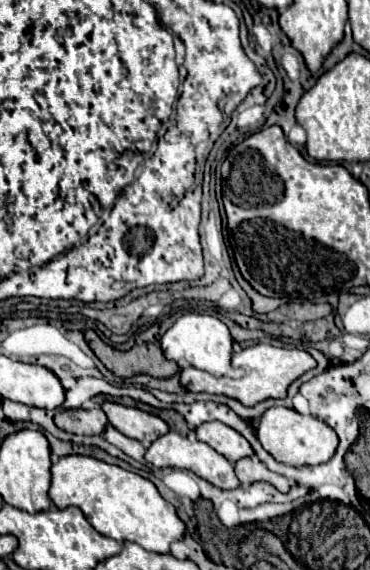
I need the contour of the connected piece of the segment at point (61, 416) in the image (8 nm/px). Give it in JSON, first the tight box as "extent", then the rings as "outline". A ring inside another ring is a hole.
{"extent":[55,408,107,434],"outline":[[[101,408],[93,410],[59,410],[55,414],[55,424],[73,434],[103,434],[107,426],[107,416]]]}

